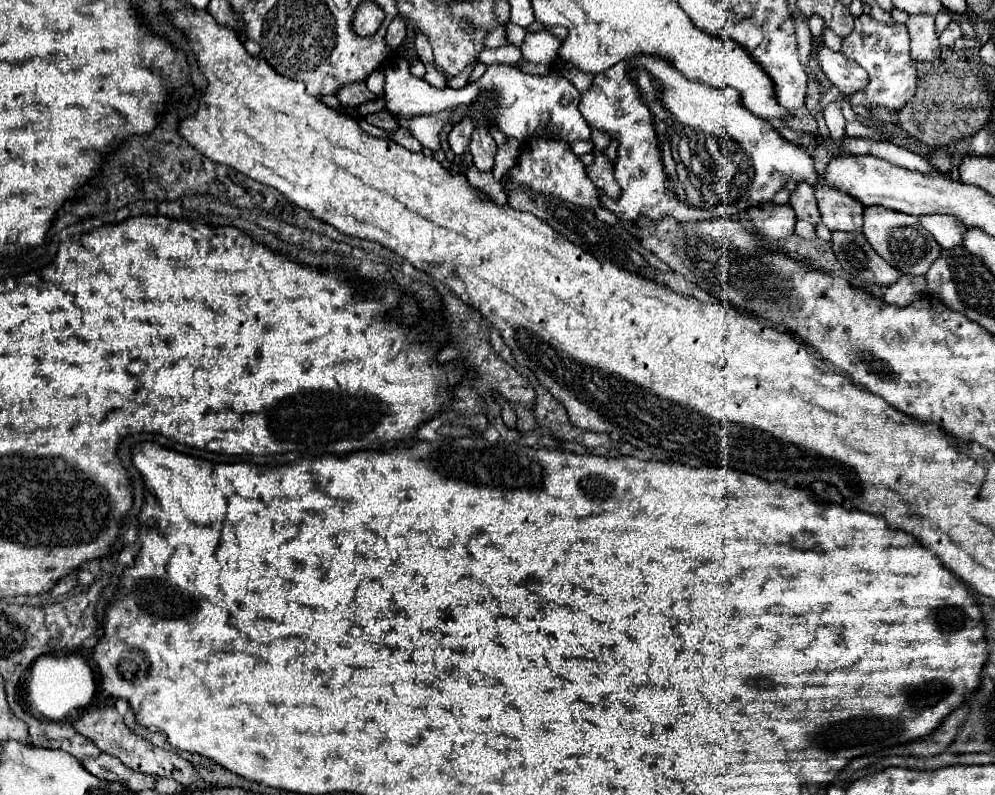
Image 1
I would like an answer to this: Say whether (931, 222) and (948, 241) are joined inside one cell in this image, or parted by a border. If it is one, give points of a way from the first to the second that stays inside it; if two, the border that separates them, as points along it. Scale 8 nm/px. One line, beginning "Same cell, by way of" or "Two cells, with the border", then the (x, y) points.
Same cell, by way of (941, 231)

